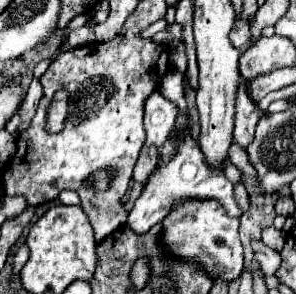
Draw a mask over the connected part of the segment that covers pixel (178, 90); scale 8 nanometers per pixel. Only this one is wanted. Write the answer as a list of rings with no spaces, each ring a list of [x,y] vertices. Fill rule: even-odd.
[[[175,69],[170,70],[164,79],[162,79],[162,87],[160,87],[160,93],[174,101],[178,105],[178,109],[186,111],[186,98],[184,96],[183,89],[183,74],[176,71]]]

